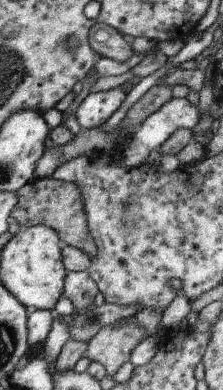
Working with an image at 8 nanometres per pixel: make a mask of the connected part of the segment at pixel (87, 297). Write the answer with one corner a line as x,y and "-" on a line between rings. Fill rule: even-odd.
66,272
62,295
70,301
75,311
83,311
92,306
97,292
96,284
88,272

